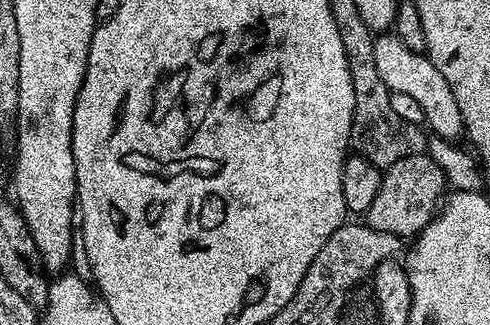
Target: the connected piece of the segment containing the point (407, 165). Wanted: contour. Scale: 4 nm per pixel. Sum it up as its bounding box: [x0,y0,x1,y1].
[366,152,446,239]

